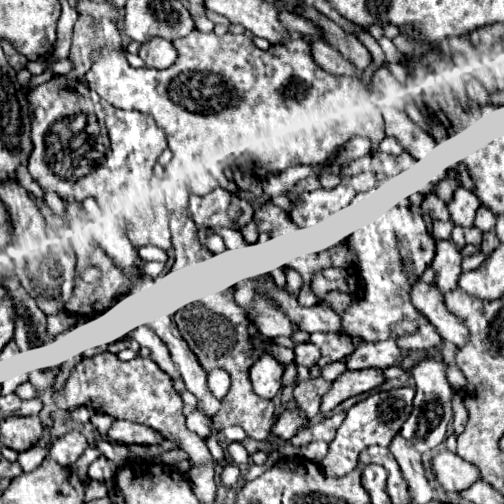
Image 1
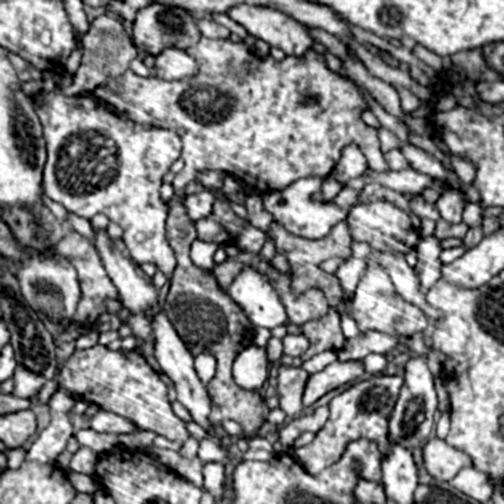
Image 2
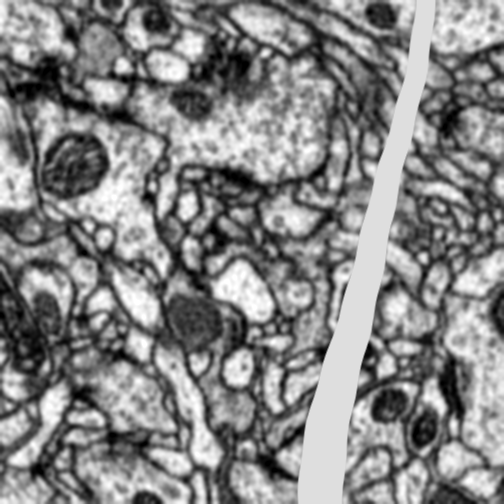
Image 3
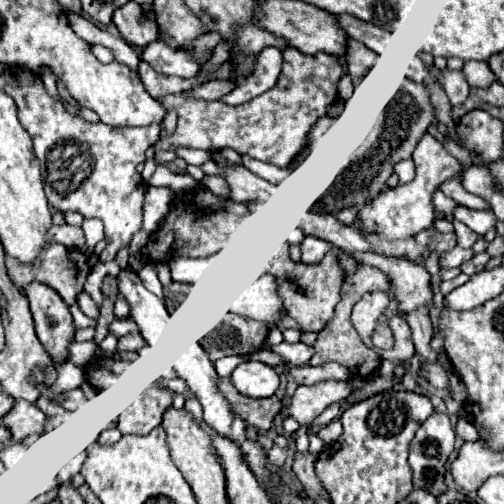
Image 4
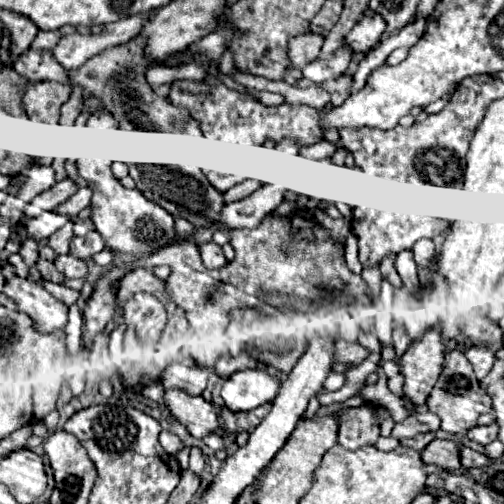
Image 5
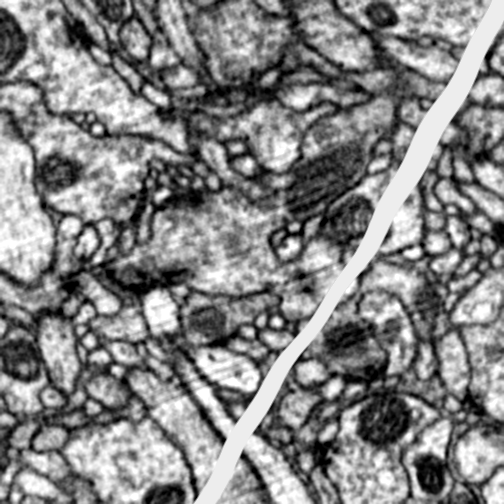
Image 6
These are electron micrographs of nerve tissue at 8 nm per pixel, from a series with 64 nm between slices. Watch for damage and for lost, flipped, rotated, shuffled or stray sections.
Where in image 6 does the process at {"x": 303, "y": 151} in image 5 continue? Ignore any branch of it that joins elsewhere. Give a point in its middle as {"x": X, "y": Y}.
{"x": 96, "y": 177}

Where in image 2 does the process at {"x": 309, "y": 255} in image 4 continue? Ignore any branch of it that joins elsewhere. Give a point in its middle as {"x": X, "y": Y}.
{"x": 292, "y": 208}

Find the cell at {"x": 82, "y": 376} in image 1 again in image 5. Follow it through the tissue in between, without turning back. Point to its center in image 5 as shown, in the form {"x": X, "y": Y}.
{"x": 355, "y": 429}

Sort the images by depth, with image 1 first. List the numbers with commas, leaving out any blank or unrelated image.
1, 2, 3, 4, 5, 6

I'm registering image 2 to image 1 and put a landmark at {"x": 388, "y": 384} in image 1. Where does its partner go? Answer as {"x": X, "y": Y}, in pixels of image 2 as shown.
{"x": 374, "y": 371}

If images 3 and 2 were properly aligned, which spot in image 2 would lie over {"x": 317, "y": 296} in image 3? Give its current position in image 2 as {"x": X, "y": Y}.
{"x": 332, "y": 298}

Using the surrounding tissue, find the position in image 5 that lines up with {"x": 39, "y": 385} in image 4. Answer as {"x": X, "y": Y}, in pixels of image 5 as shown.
{"x": 439, "y": 415}

